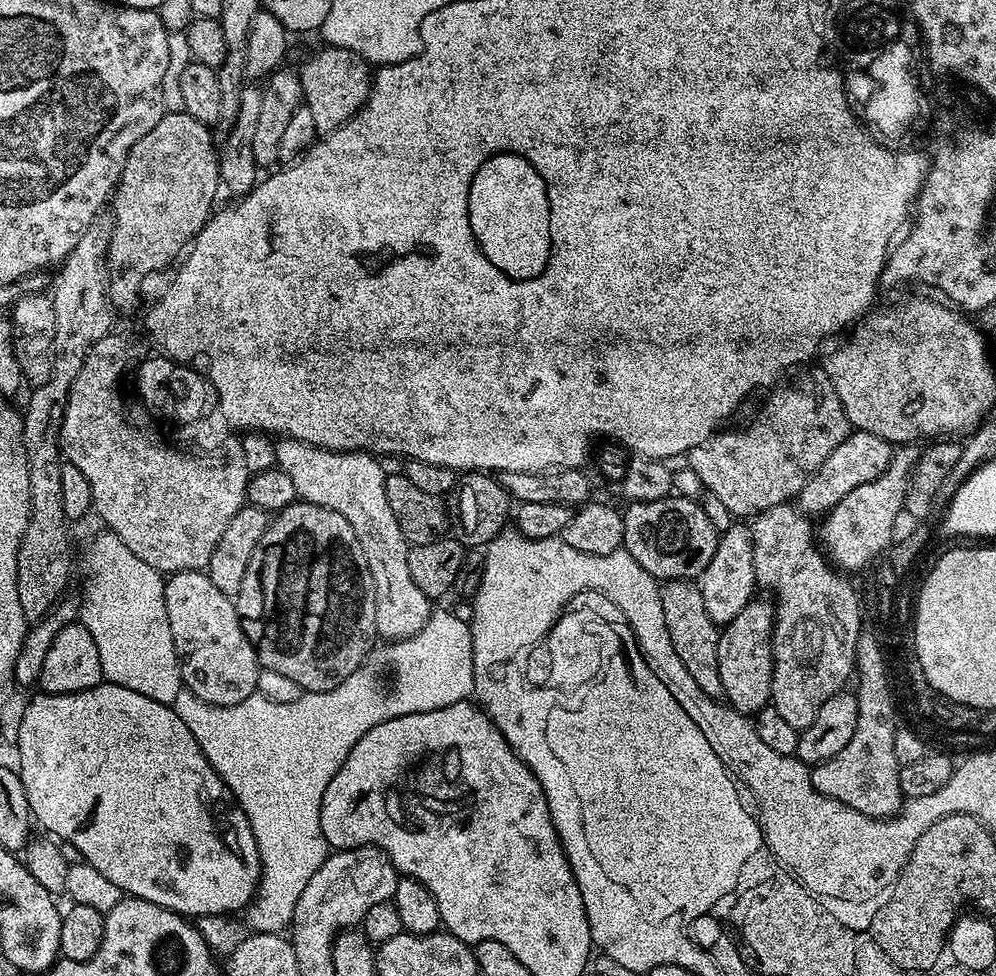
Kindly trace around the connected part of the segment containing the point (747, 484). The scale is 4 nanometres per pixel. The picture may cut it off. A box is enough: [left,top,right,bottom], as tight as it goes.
[686,382,850,518]

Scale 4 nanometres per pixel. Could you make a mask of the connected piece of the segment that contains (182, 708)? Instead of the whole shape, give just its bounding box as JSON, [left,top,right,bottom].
[170,611,473,933]

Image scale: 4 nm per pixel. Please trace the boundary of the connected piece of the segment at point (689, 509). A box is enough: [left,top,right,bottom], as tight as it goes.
[623,494,718,581]

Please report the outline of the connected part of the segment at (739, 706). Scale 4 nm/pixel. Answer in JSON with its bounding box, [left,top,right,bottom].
[718,599,774,718]

